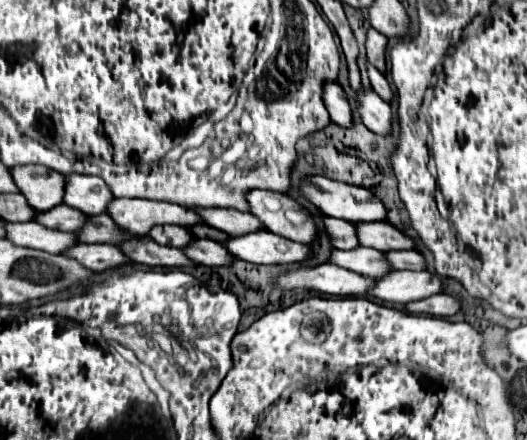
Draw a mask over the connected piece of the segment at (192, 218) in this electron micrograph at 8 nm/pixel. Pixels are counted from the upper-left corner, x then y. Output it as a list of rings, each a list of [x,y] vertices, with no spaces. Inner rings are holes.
[[[116,198],[110,202],[108,212],[120,228],[128,228],[128,232],[134,232],[138,236],[146,236],[150,228],[158,224],[176,224],[188,228],[194,224],[204,224],[202,216],[196,210],[156,200]]]

